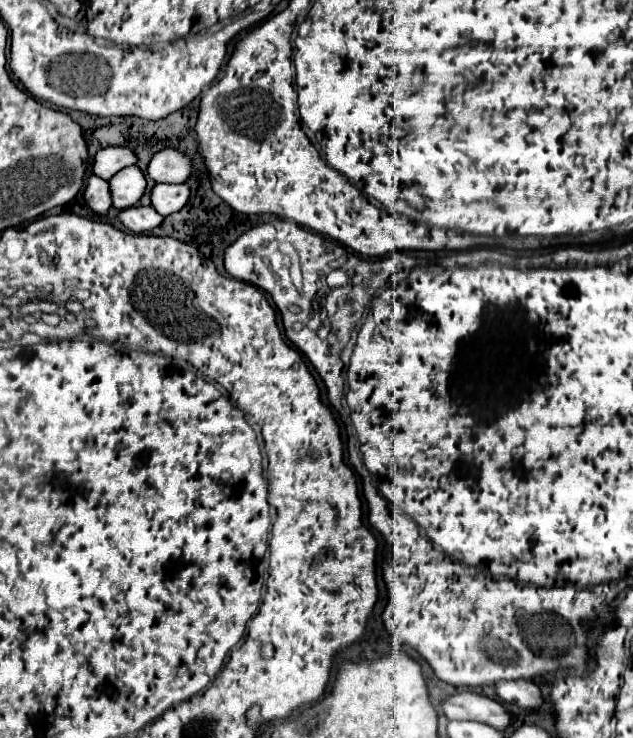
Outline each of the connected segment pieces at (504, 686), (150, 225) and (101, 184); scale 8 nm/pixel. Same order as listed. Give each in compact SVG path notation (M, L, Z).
M511 680L511 682L499 682L495 686L497 696L507 702L507 704L515 704L519 708L527 708L527 710L539 710L545 704L545 698L541 696L541 690L537 688L537 684L533 684L531 680Z
M133 206L133 208L121 210L119 220L127 230L135 234L145 234L157 228L163 222L163 216L157 214L157 210L153 210L151 206Z
M91 176L85 188L85 202L87 206L97 212L97 214L105 214L111 208L111 190L109 190L109 182L97 176Z

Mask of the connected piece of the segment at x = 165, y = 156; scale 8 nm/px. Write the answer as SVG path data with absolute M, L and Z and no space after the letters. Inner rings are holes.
M163 148L151 158L147 174L155 182L183 184L193 174L193 160L177 148Z

